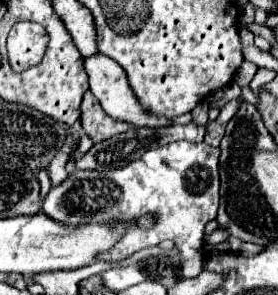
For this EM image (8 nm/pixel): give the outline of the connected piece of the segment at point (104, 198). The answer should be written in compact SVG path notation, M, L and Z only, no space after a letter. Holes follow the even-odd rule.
M171 142L147 150L141 158L123 168L97 172L77 170L59 186L53 186L43 200L43 212L69 228L87 224L125 224L125 236L115 246L97 258L103 262L121 262L147 246L157 246L163 240L173 240L181 250L183 278L201 274L199 258L203 258L203 228L215 220L219 206L219 148L205 142ZM145 214L153 216L153 226L143 228L137 220Z

